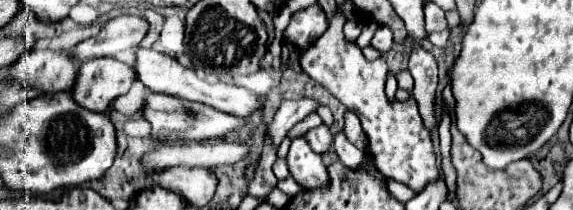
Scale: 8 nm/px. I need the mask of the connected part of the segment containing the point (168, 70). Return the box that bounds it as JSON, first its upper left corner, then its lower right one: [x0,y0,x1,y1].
[134,48,262,116]

